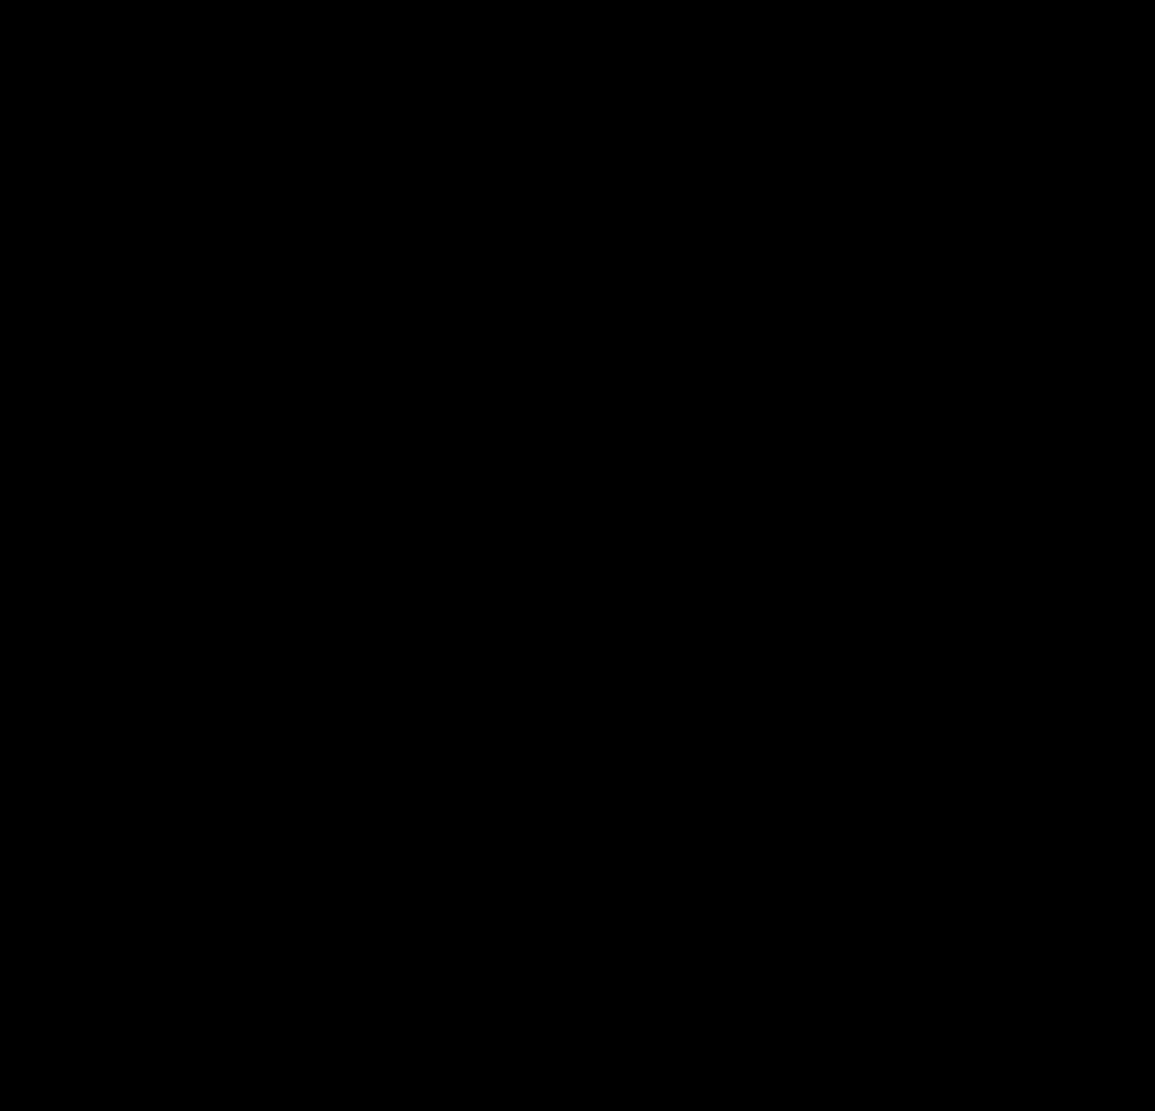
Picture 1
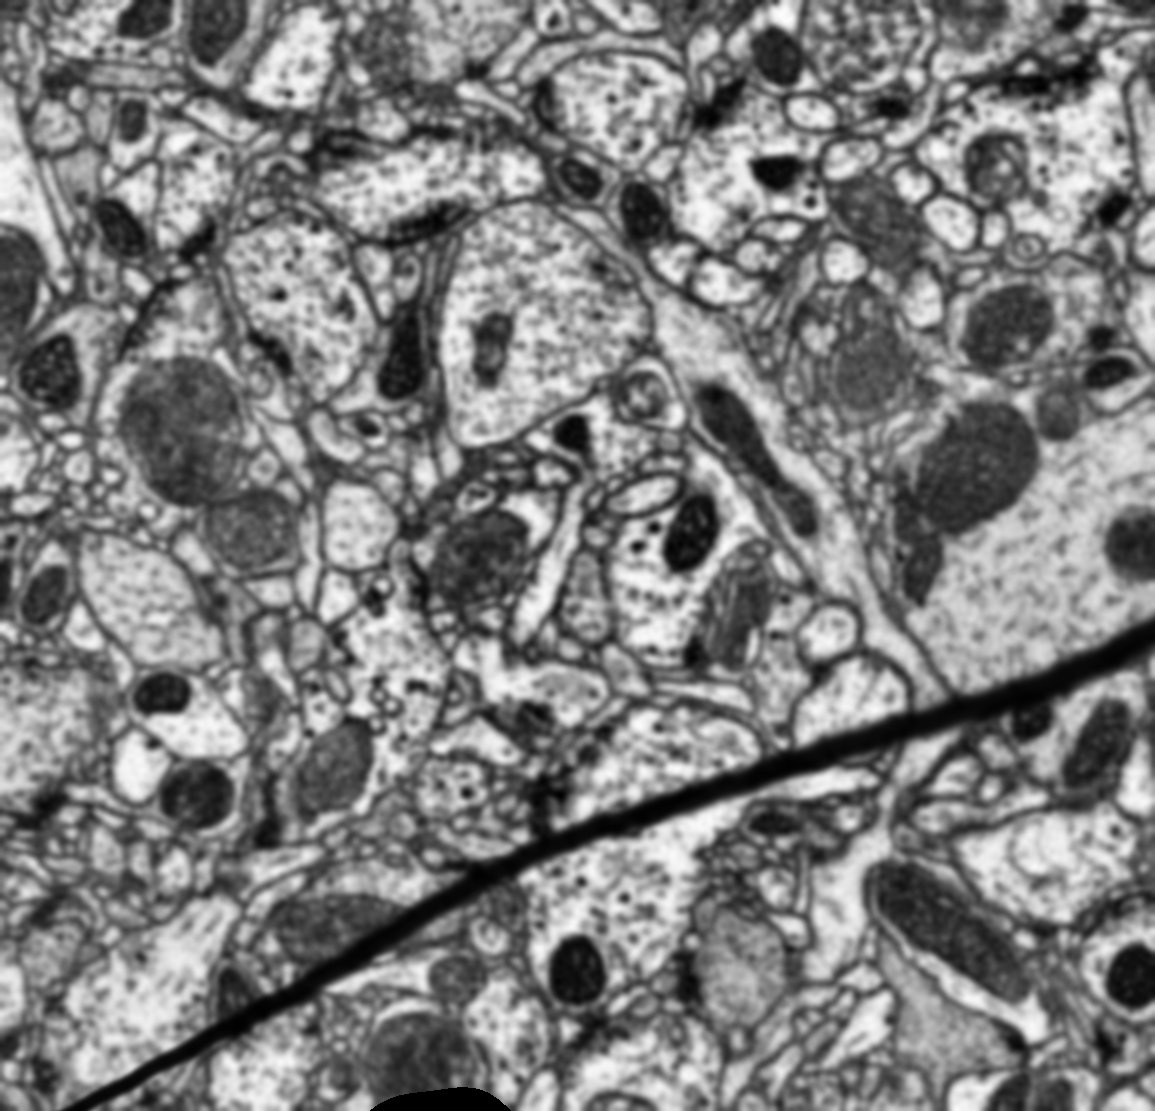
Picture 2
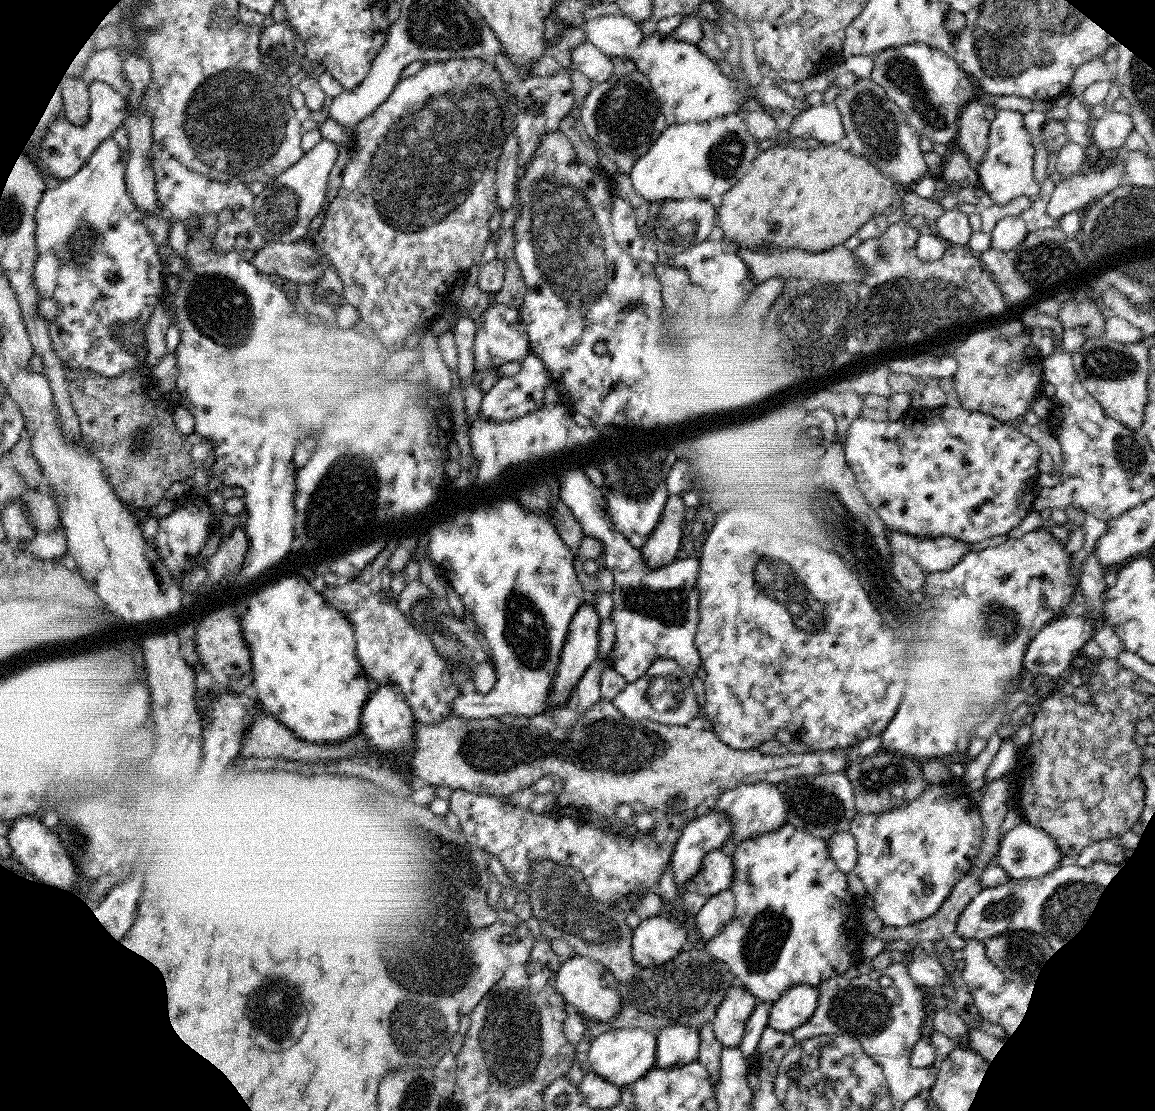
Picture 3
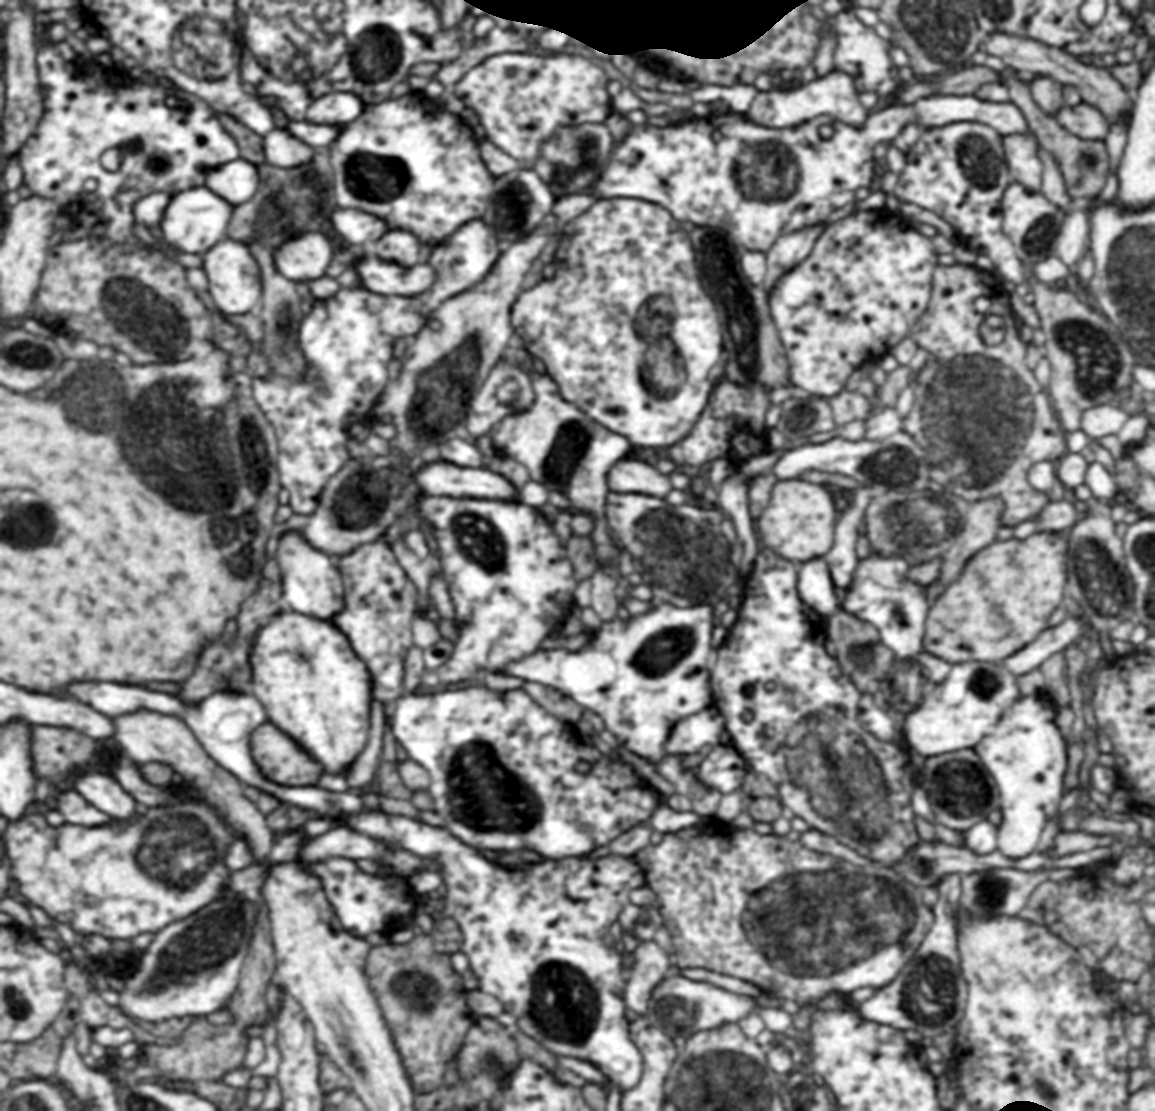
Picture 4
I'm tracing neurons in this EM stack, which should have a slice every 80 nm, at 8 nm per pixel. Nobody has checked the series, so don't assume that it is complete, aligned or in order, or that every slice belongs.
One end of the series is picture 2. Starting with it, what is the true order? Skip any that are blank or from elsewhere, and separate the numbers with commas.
2, 3, 4

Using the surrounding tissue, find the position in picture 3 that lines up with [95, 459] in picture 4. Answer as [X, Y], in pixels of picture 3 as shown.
[366, 994]

